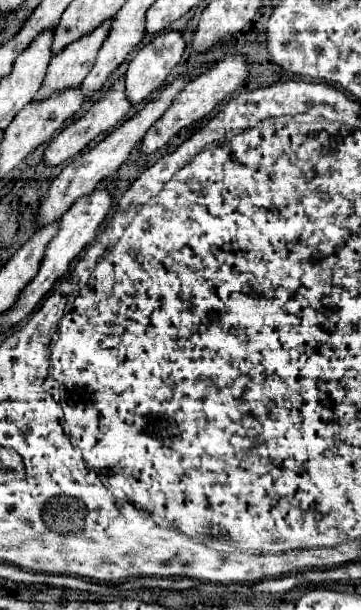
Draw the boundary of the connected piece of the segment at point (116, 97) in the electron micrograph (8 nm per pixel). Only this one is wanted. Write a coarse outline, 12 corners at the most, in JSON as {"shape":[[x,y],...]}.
{"shape":[[125,77],[43,153],[47,165],[77,157],[129,113]]}

